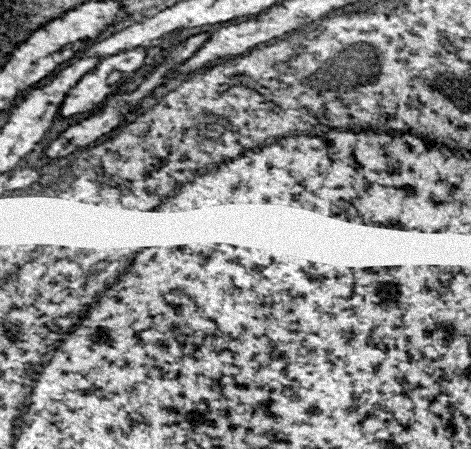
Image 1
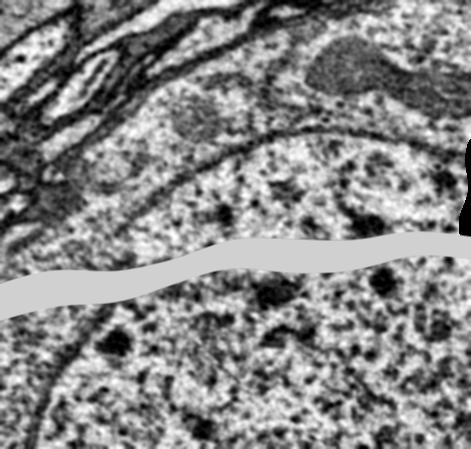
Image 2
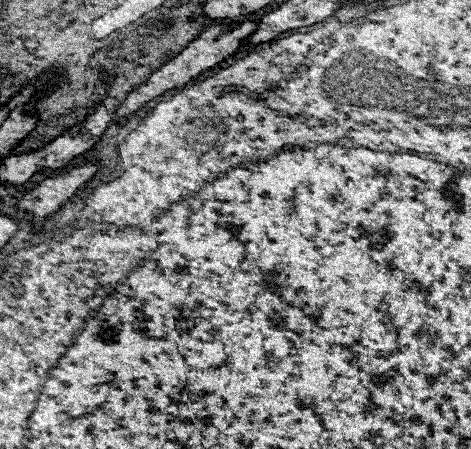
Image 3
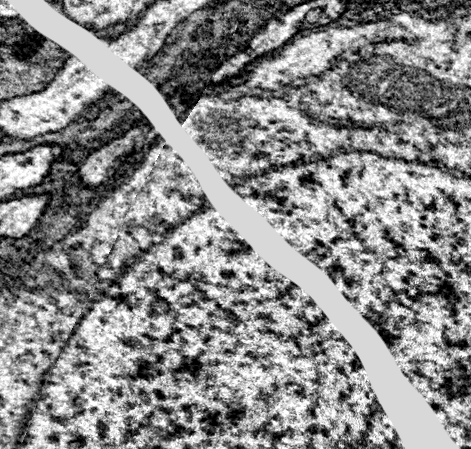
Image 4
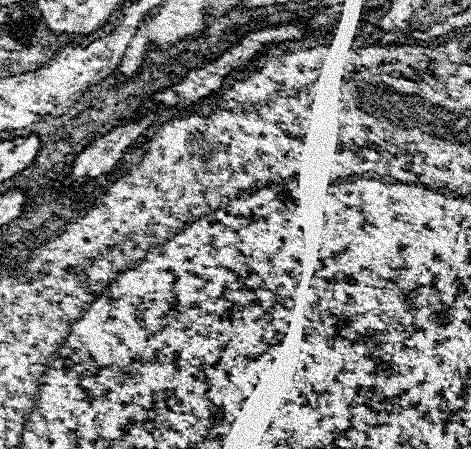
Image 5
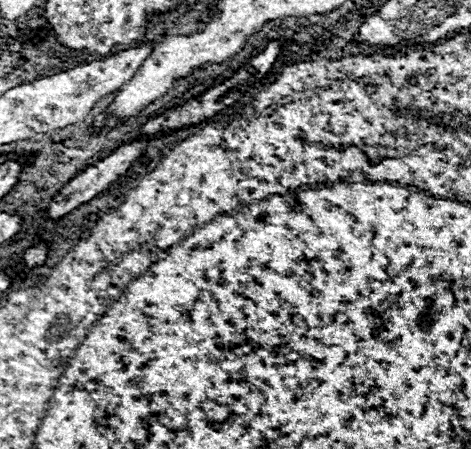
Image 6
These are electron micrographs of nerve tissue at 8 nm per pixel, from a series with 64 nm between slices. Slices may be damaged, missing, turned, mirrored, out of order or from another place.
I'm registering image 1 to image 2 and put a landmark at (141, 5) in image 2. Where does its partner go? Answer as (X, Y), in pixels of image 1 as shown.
(153, 17)

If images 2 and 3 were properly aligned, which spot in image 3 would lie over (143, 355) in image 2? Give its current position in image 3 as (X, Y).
(135, 342)

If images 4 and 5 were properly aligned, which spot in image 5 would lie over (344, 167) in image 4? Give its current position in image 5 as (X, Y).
(347, 187)

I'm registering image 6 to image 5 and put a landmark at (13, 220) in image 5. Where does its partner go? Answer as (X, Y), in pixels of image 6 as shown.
(27, 225)

